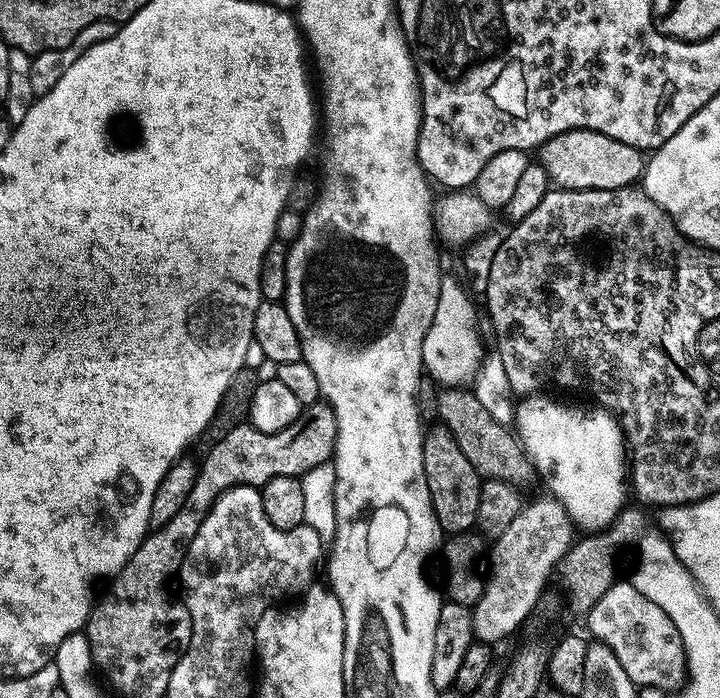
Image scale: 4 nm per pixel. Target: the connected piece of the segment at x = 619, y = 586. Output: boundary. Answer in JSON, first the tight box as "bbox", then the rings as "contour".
{"bbox":[586,582,684,678],"contour":[[[617,582],[594,602],[594,606],[586,613],[588,628],[593,632],[595,639],[602,644],[608,644],[610,650],[622,662],[622,670],[630,674],[630,678],[640,678],[640,668],[636,676],[636,650],[684,650],[682,638],[670,622],[666,610],[662,606],[657,606],[646,598],[645,594],[638,594],[630,582]]]}

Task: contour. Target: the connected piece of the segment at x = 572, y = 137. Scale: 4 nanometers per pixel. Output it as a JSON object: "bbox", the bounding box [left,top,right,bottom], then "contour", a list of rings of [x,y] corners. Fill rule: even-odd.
{"bbox":[538,128,646,190],"contour":[[[574,128],[551,136],[538,148],[538,162],[557,189],[614,190],[635,185],[644,175],[646,156],[641,149],[626,146],[610,134]]]}

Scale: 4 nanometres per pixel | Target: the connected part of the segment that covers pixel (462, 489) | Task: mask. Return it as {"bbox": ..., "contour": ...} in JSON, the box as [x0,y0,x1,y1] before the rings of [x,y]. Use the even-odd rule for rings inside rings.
{"bbox":[422,426,482,534],"contour":[[[438,426],[432,429],[429,427],[425,431],[422,462],[426,470],[426,482],[430,486],[432,505],[440,524],[439,527],[443,531],[445,529],[445,533],[448,534],[475,529],[482,477],[474,470],[474,466],[470,466],[470,458],[462,454],[462,449],[458,446],[450,429]]]}

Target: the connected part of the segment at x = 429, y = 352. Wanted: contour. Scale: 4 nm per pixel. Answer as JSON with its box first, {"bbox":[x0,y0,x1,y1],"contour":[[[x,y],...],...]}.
{"bbox":[422,276,486,388],"contour":[[[448,276],[441,279],[434,321],[423,339],[422,358],[425,371],[435,383],[446,388],[461,387],[466,381],[469,383],[479,371],[486,354],[478,330],[476,308],[471,300],[473,297],[464,286],[463,288],[458,281]]]}

